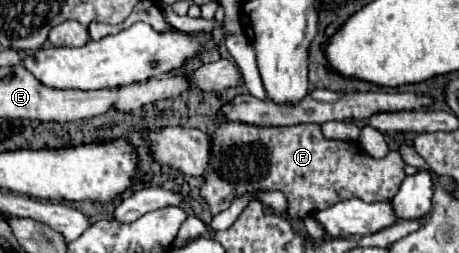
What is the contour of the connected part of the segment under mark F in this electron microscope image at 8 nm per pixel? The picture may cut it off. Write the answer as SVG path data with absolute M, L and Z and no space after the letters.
M240 122L222 124L214 134L214 150L206 174L206 182L200 190L204 200L210 206L212 216L218 216L222 210L228 210L234 196L244 194L254 188L264 190L282 190L290 202L288 216L290 218L304 218L310 212L324 210L334 206L336 202L360 198L364 202L382 202L392 200L404 180L404 160L398 152L388 152L384 158L372 158L364 154L356 142L340 142L340 140L326 140L318 124L298 124L298 126L250 126Z

